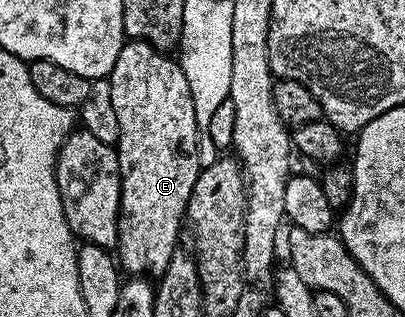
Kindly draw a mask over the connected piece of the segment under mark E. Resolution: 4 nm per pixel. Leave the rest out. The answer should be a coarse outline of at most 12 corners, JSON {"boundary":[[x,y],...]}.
{"boundary":[[124,43],[109,79],[117,260],[158,278],[201,171],[178,59]]}

